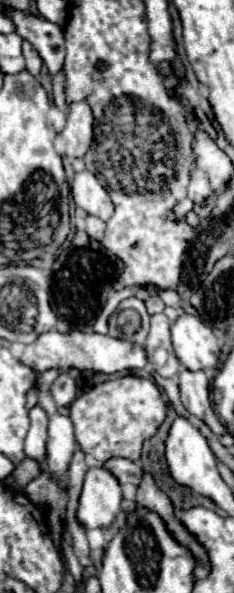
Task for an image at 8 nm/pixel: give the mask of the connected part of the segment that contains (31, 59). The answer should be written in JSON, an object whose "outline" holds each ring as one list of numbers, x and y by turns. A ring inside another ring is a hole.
{"outline":[[28,41,22,43,22,51,24,51,24,57,26,57,26,69,28,69,32,75,38,75,40,69,42,69,42,59,40,59,38,51,36,51]]}

